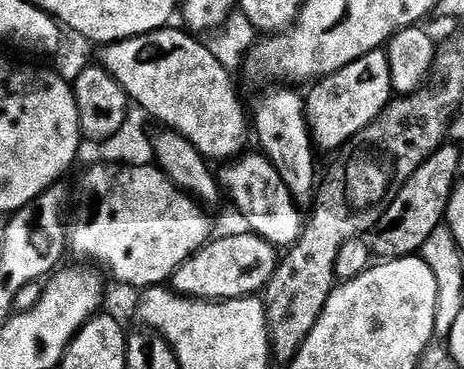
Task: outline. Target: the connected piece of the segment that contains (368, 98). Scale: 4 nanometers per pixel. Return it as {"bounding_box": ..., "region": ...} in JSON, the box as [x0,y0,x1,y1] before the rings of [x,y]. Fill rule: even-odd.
{"bounding_box":[304,49,395,150],"region":[[[374,49],[368,55],[348,63],[348,67],[321,78],[314,87],[315,89],[310,94],[307,92],[304,98],[310,134],[313,144],[319,150],[341,150],[349,145],[354,136],[364,131],[368,123],[380,116],[384,107],[390,104],[395,92],[390,74],[390,60],[382,49]]]}

